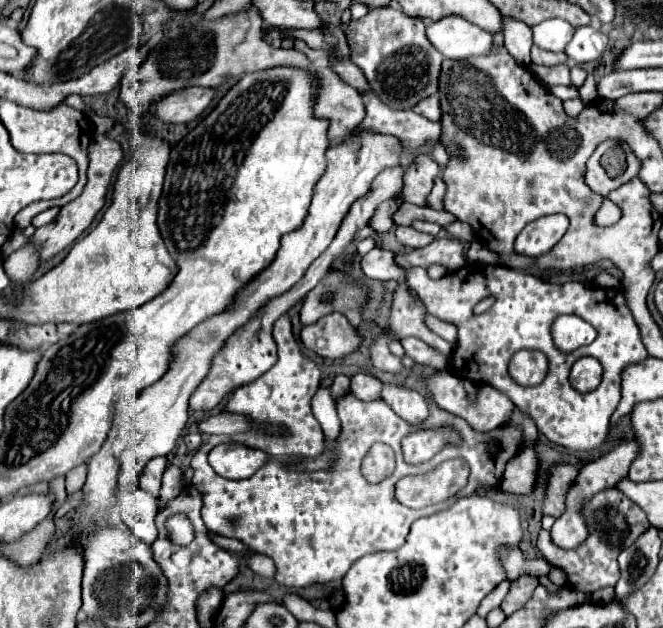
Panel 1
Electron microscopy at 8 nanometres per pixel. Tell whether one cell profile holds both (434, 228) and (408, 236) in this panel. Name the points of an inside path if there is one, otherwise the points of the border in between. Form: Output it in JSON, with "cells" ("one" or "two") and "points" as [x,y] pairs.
{"cells":"two","points":[[411,225],[412,228],[415,228],[416,230],[419,230],[420,232],[426,234],[431,234],[433,237]]}

